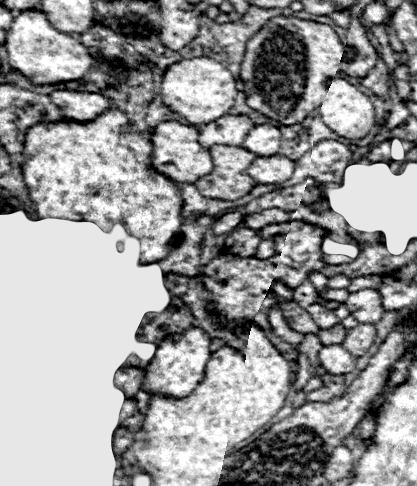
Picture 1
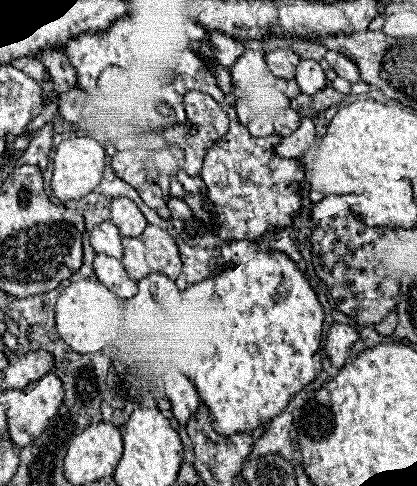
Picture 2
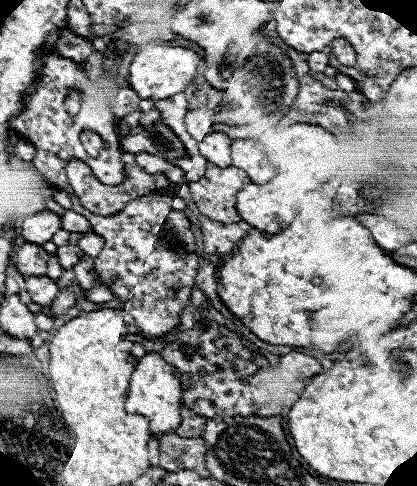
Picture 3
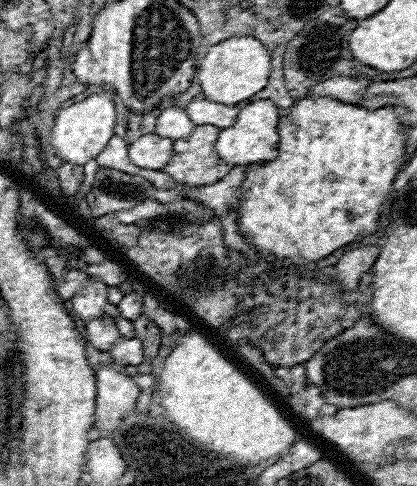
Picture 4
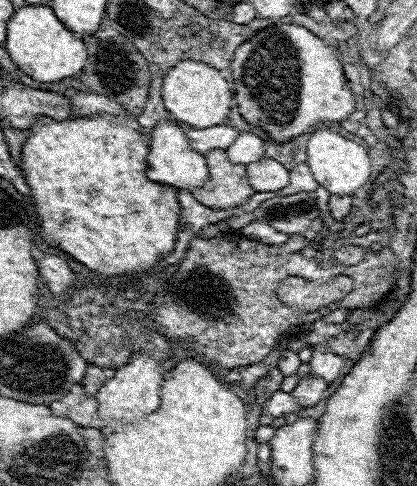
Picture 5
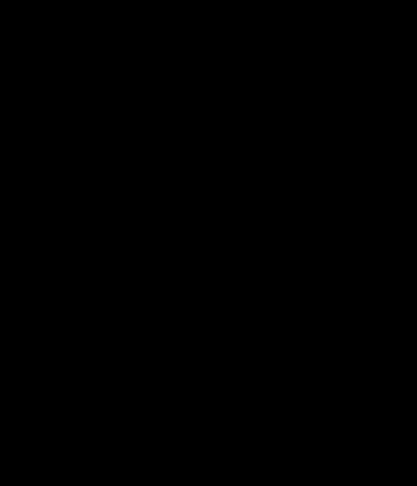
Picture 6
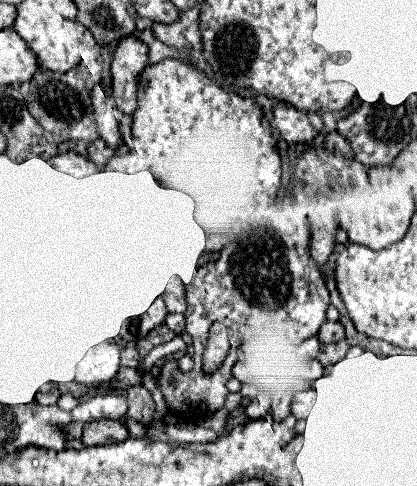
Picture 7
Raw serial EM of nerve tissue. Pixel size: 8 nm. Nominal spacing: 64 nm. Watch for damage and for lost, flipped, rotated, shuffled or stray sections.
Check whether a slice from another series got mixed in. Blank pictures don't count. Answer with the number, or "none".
none

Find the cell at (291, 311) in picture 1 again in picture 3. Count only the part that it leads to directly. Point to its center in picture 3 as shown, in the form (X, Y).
(84, 269)

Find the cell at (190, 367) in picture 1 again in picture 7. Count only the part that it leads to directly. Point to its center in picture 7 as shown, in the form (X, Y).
(380, 217)

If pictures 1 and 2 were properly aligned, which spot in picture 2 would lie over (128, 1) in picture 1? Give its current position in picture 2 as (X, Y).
(66, 400)

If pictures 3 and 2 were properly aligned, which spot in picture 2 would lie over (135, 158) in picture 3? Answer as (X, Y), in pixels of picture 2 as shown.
(169, 153)

